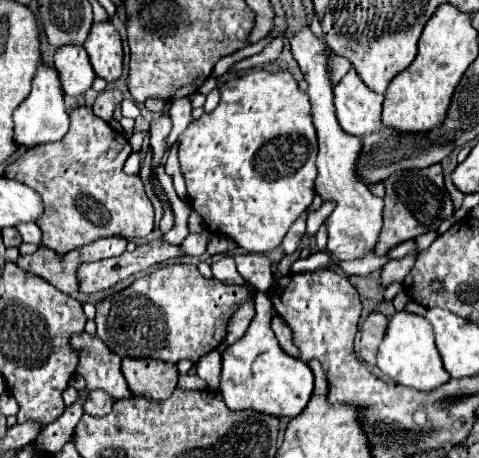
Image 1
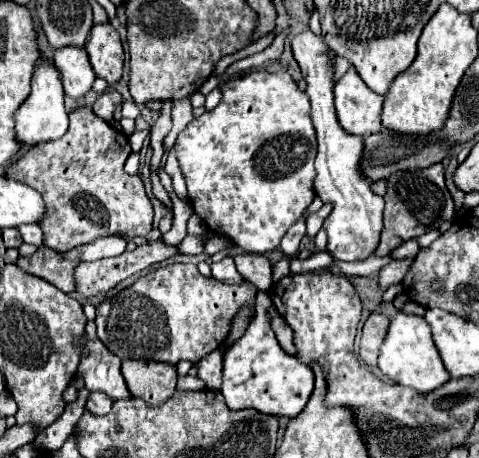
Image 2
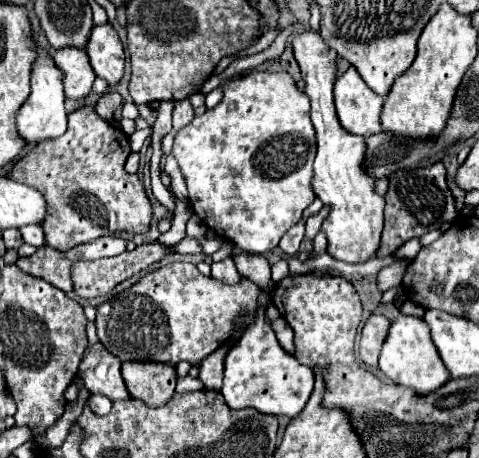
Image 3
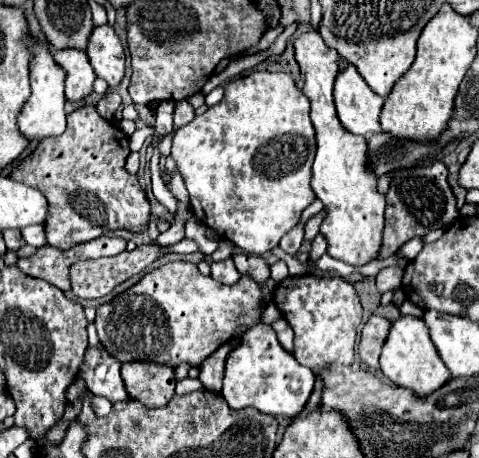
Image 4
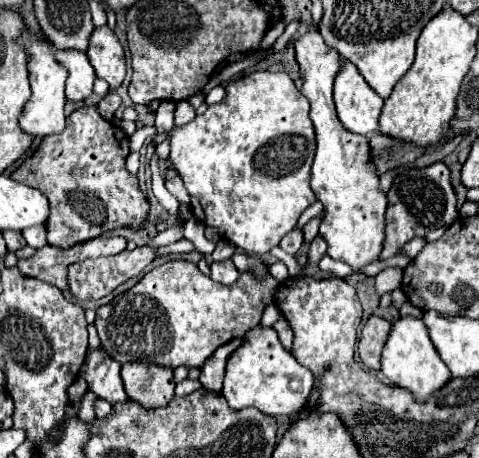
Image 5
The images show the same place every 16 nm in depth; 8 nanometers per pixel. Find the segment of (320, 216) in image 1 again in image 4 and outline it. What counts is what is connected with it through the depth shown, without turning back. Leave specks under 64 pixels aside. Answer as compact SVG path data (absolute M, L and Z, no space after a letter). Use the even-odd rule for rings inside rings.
M320 212L320 214L314 216L314 218L310 218L310 220L306 222L306 226L304 226L304 238L306 238L308 242L312 242L314 236L318 234L318 228L320 228L320 216L324 216L324 212Z

